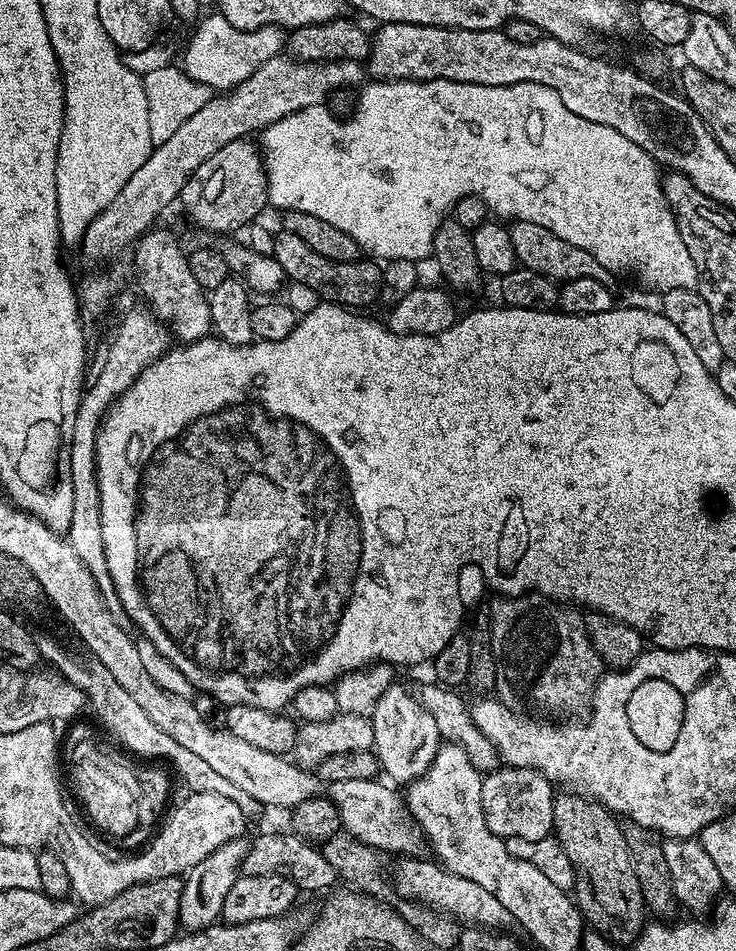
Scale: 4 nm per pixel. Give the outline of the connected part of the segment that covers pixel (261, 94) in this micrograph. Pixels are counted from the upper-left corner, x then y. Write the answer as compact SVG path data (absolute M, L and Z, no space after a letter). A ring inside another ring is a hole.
M288 54L270 58L270 62L246 78L236 88L213 95L182 126L169 133L166 142L155 145L149 158L131 177L110 206L100 213L85 232L81 251L83 254L100 254L119 248L128 248L136 239L149 231L154 221L172 202L179 199L181 191L194 170L198 170L210 154L218 154L226 142L251 137L251 132L263 133L274 122L287 120L290 114L318 106L327 96L343 88L359 89L366 80L366 68L359 60L302 61Z

